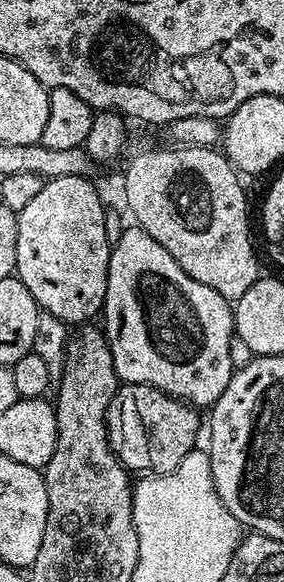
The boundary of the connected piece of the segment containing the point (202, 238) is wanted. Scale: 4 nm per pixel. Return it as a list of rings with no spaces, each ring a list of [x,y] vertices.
[[[166,146],[139,151],[127,163],[127,172],[123,175],[123,191],[127,194],[127,207],[131,210],[132,217],[135,218],[132,220],[145,233],[149,233],[149,237],[153,237],[153,241],[157,241],[157,245],[161,245],[161,249],[165,249],[169,257],[173,257],[173,261],[177,261],[177,265],[181,265],[181,269],[185,269],[185,273],[193,277],[193,281],[201,281],[201,285],[209,285],[209,289],[217,289],[217,293],[221,293],[221,297],[229,301],[237,300],[249,289],[249,285],[253,285],[261,277],[259,259],[255,256],[254,245],[251,244],[251,227],[247,224],[247,195],[243,192],[242,185],[239,184],[240,172],[231,166],[230,159],[223,154],[222,150],[210,147]]]

